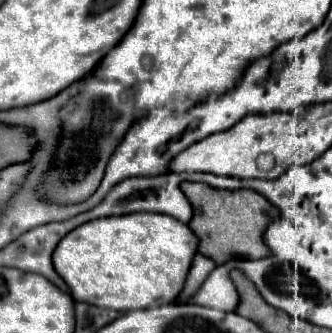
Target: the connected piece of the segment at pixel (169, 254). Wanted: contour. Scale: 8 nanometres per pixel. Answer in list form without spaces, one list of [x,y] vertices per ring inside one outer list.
[[[165,214],[109,216],[71,230],[53,252],[53,266],[77,302],[119,312],[171,304],[183,290],[199,248],[193,230]]]

